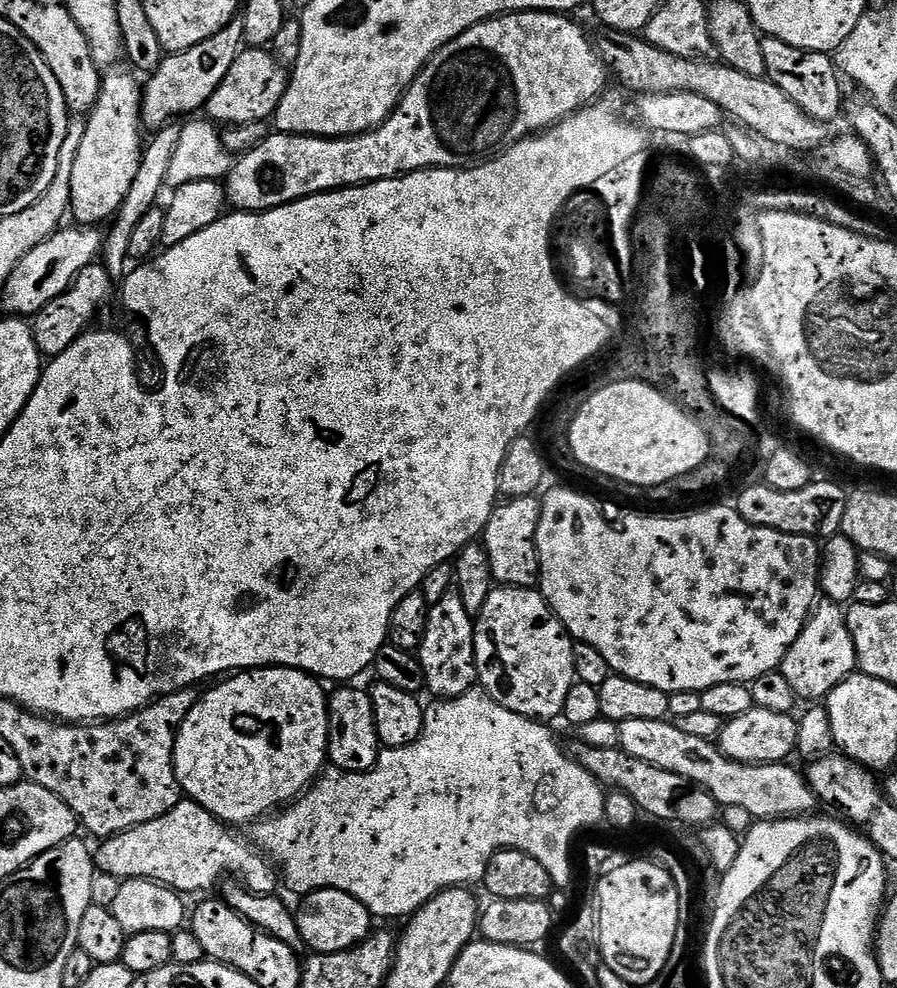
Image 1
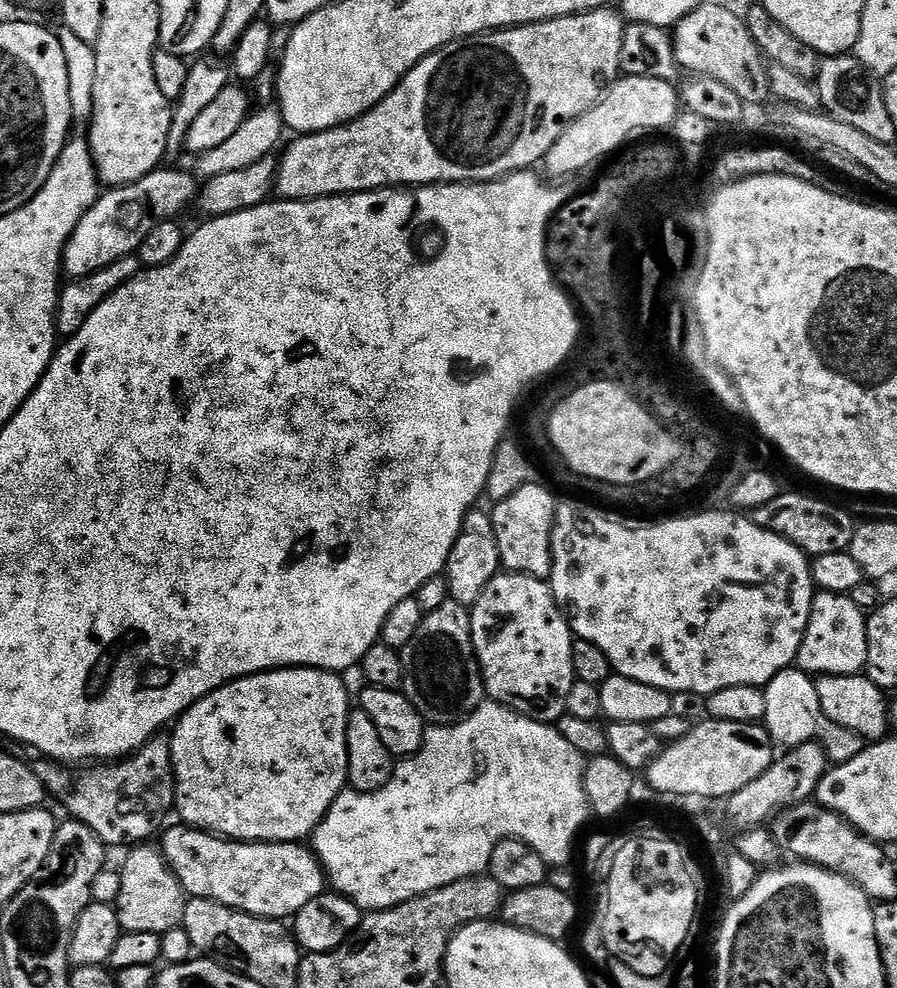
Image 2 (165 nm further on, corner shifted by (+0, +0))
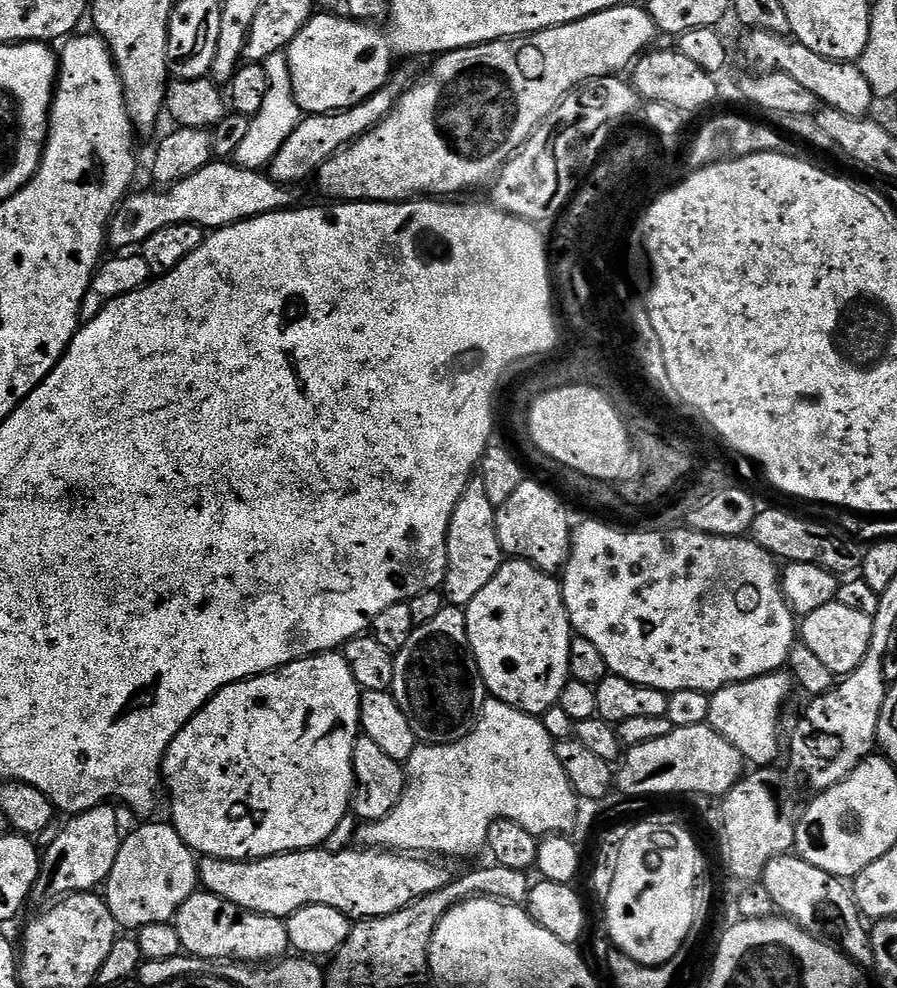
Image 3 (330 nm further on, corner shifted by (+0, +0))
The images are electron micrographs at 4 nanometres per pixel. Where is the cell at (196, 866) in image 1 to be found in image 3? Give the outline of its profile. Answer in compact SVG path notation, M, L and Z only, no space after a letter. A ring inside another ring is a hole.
M355 846L356 848L348 848L345 852L327 852L327 847L307 848L301 852L283 852L277 856L267 856L261 860L223 860L222 858L214 858L213 856L203 857L199 861L200 884L203 891L214 894L218 898L226 898L226 902L234 902L234 906L245 908L251 912L258 914L266 914L267 916L279 916L287 918L295 914L298 910L302 910L302 906L334 906L334 910L338 910L342 914L346 914L349 920L355 922L358 920L369 920L370 918L378 918L379 916L389 916L398 910L402 910L406 906L410 906L416 900L421 900L426 894L434 894L434 890L442 890L442 886L449 884L454 877L454 870L448 862L440 858L425 858L420 854L405 854L402 852L393 852L386 848L370 848L367 846Z

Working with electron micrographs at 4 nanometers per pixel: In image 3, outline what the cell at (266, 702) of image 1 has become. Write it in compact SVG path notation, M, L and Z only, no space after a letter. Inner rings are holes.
M339 651L321 652L319 656L308 656L305 660L296 660L293 664L288 664L284 668L278 668L274 672L266 672L263 676L252 676L248 680L240 680L237 684L228 684L221 692L215 692L209 700L204 703L194 714L194 718L190 718L190 722L186 722L186 726L182 726L182 730L170 742L170 746L164 755L162 765L162 784L172 795L172 817L170 823L175 828L177 834L182 838L182 842L186 842L186 846L191 848L193 852L201 857L213 856L214 858L222 858L223 860L261 860L267 856L277 856L283 852L301 852L307 848L319 848L327 845L328 839L336 832L336 827L344 820L344 815L349 815L350 805L352 803L352 794L356 786L354 778L354 742L362 733L360 731L360 698L362 689L358 686L358 682L354 678L354 674L350 674L350 666L344 661L343 655Z

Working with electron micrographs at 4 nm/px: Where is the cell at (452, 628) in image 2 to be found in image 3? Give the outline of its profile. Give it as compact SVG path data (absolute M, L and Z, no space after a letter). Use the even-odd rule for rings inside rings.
M446 606L430 622L416 625L410 642L394 656L391 694L410 718L417 741L425 744L453 744L477 727L484 708L486 689L468 641L465 609Z

